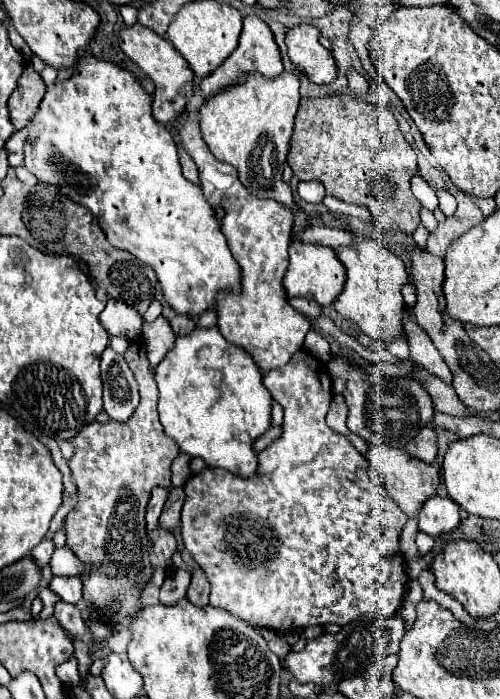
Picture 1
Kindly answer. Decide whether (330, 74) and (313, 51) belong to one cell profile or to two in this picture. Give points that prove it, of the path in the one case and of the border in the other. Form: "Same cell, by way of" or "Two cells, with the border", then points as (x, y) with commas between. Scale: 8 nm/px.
Same cell, by way of (321, 61)

